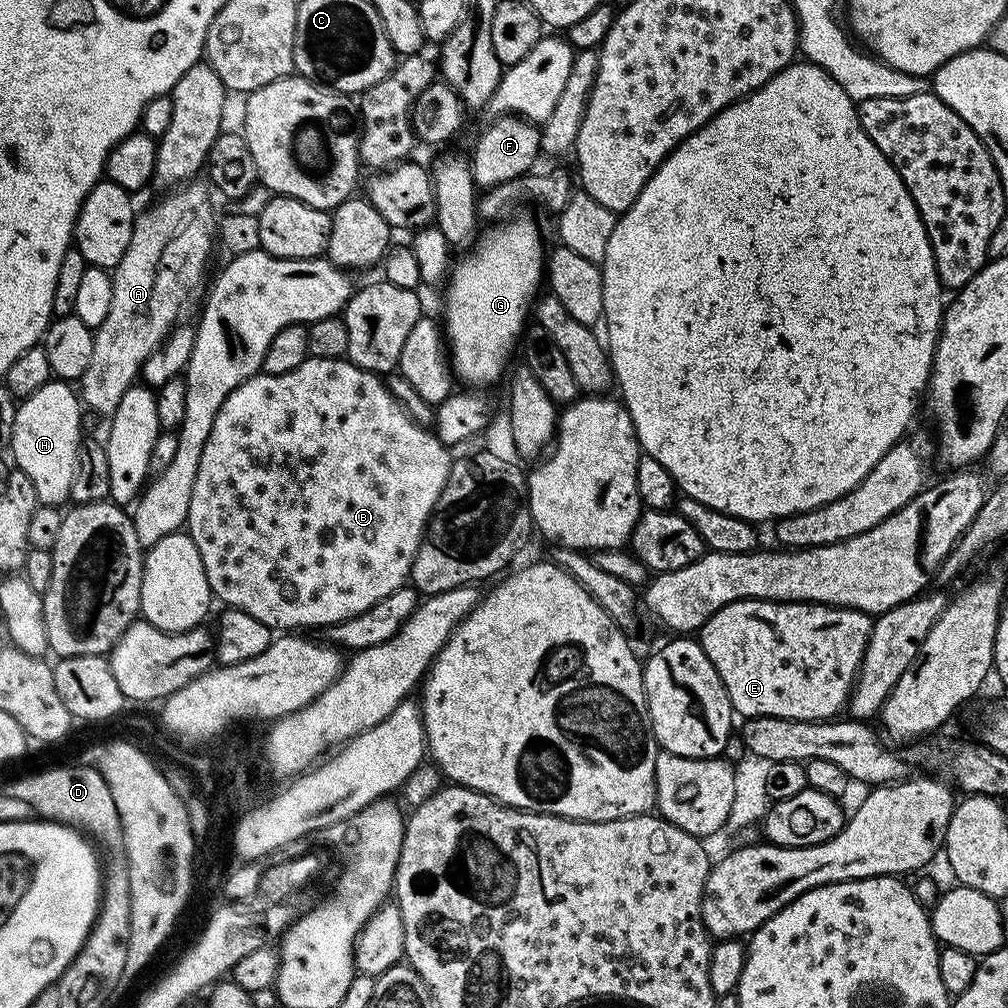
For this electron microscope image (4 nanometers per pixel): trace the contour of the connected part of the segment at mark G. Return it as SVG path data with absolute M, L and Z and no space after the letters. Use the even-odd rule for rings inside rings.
M519 216L485 227L488 229L461 255L465 256L451 265L443 285L442 332L450 353L450 371L468 386L492 384L509 371L508 359L521 343L546 276L546 247L540 241L540 228Z

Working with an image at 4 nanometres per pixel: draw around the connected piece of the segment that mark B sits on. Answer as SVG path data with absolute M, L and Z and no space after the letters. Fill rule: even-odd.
M309 358L302 362L302 366L290 370L290 374L252 376L237 386L226 402L222 402L222 410L218 410L218 418L214 418L210 438L206 438L202 462L198 462L198 478L194 478L186 531L194 546L198 546L198 554L202 554L208 585L212 588L213 597L219 603L221 600L221 605L242 610L258 618L258 622L266 622L266 626L274 630L323 629L346 618L354 618L354 614L362 614L362 610L370 610L374 602L382 602L386 594L394 594L394 590L409 583L416 551L424 538L428 519L432 517L434 506L446 486L452 461L447 447L438 439L435 431L412 421L404 407L388 393L387 383L377 373L367 372L347 358ZM228 468L236 476L228 476Z

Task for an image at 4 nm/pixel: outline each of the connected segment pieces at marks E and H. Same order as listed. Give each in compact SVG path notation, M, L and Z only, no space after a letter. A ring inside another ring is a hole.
M739 600L718 610L700 627L698 642L702 646L706 658L710 658L714 670L718 670L728 691L732 707L739 715L741 712L741 717L773 716L783 720L831 720L839 717L843 713L840 711L843 708L845 711L846 705L849 703L853 687L858 679L860 663L863 662L868 649L868 639L872 633L873 623L873 617L869 613L860 612L856 608L832 608L828 604L789 604L774 600Z
M59 378L49 380L34 390L34 394L19 401L10 456L15 467L20 468L30 482L34 482L40 504L60 506L70 497L70 482L74 482L74 466L82 443L80 412L82 401L77 389Z

